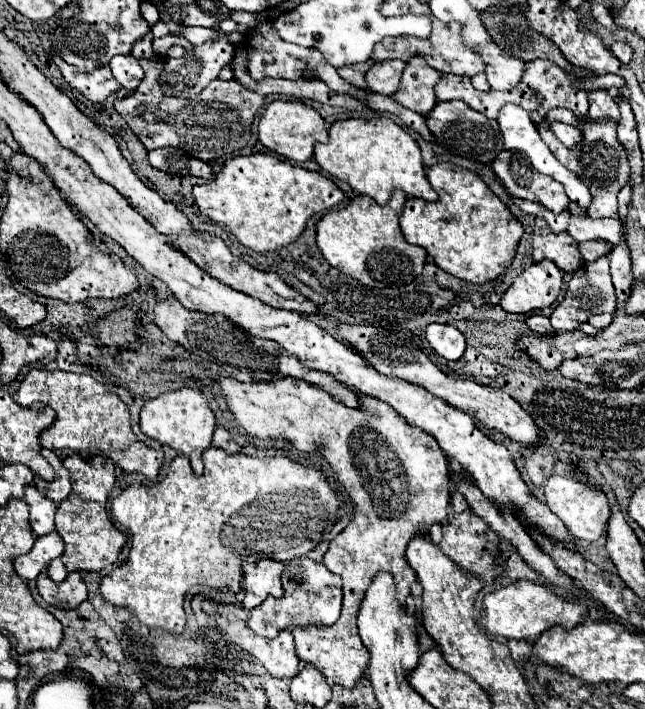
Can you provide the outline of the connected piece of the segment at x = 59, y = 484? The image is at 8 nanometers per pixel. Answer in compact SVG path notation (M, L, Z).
M41 448L41 456L53 466L55 470L55 480L47 484L45 488L45 496L51 498L55 504L63 502L69 494L71 494L71 478L69 478L69 472L65 470L65 466L61 464L61 460L57 458L55 452L47 450L47 448Z

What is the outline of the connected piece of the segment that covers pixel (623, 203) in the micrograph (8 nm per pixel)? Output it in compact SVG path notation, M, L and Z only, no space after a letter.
M625 186L625 188L621 190L621 194L619 194L619 220L621 220L621 228L625 228L627 206L629 206L629 190L627 190L627 186Z

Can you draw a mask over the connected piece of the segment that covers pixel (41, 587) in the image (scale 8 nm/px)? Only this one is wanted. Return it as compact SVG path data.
M47 572L37 576L37 590L41 598L57 608L77 608L83 600L87 600L87 588L79 572L71 572L63 582L53 582Z

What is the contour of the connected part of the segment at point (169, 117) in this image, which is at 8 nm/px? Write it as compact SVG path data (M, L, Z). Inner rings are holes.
M155 54L151 58L141 58L139 64L145 70L143 82L133 94L125 96L123 100L115 100L115 110L125 118L133 134L143 142L147 150L173 146L185 150L187 154L193 154L199 160L211 162L221 156L231 156L247 146L251 124L263 104L263 96L243 88L235 80L223 82L219 78L191 100L165 96L159 86L159 76L165 70L165 58Z

